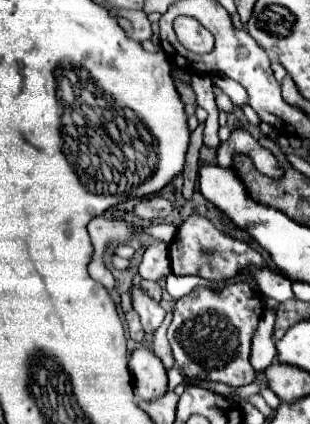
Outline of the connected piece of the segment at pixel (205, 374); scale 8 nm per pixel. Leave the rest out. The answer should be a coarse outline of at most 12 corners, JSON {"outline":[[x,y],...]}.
{"outline":[[245,282],[179,298],[167,330],[187,378],[251,384],[263,314]]}

